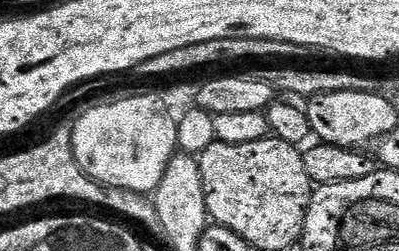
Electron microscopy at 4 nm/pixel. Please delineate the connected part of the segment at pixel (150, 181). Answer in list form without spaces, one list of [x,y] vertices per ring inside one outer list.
[[[147,94],[89,107],[73,122],[71,143],[79,166],[94,182],[144,196],[161,184],[169,160],[179,150],[177,125],[166,115],[160,99]]]

